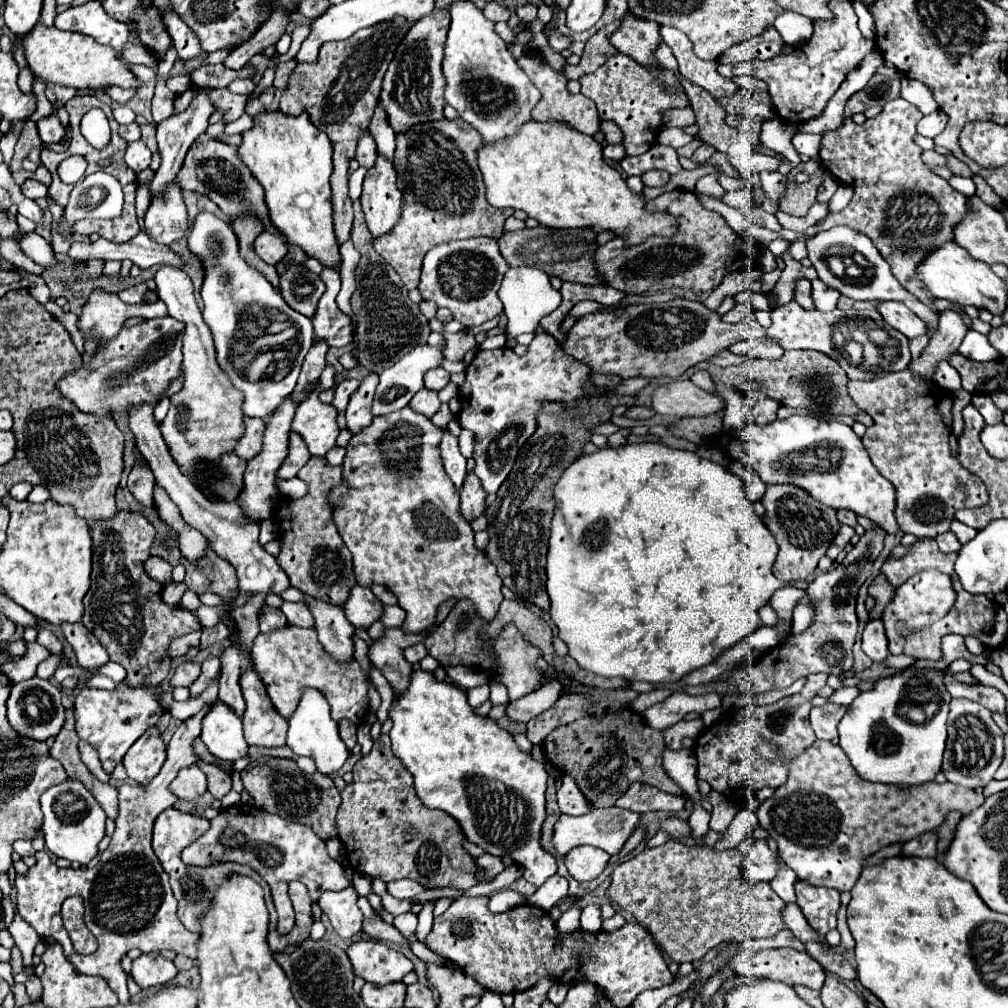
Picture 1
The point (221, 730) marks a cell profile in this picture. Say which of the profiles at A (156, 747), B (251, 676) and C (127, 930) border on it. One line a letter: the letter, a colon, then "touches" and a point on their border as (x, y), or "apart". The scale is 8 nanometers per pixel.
A: apart
B: touches (243, 732)
C: touches (203, 718)

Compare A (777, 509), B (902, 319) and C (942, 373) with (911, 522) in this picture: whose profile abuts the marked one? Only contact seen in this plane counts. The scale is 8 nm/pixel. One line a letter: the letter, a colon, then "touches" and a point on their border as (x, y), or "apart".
A: apart
B: apart
C: touches (940, 387)

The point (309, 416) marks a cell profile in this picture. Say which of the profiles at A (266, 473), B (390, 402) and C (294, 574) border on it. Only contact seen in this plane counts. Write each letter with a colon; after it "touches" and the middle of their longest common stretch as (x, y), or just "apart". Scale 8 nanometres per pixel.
A: touches (293, 418)
B: apart
C: touches (318, 456)

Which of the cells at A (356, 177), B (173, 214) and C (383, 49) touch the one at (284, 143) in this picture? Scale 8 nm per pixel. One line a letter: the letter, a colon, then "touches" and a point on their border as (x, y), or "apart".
A: apart
B: apart
C: touches (331, 159)

